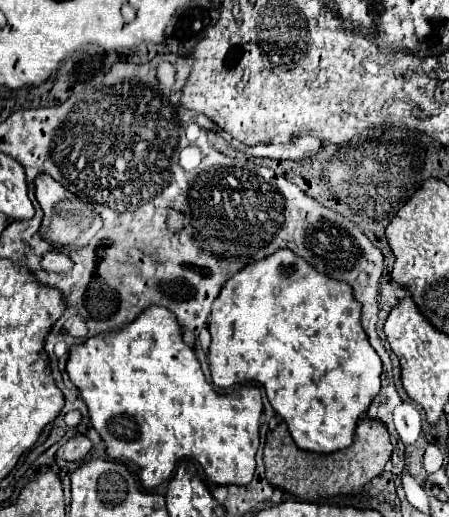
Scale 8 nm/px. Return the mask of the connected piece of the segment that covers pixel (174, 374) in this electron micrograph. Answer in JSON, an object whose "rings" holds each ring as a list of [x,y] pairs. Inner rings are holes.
{"rings":[[[146,307],[146,311],[142,311],[142,315],[138,315],[138,319],[134,319],[134,323],[126,323],[126,327],[120,327],[118,331],[110,331],[110,333],[102,333],[102,335],[96,335],[96,337],[90,337],[88,341],[80,343],[80,345],[72,345],[70,347],[70,353],[68,353],[68,363],[66,363],[66,371],[68,371],[68,377],[70,381],[80,389],[82,393],[82,399],[90,411],[90,421],[94,425],[94,429],[100,433],[100,437],[104,439],[106,443],[106,453],[112,457],[112,459],[118,459],[118,461],[132,461],[140,467],[140,481],[146,489],[152,489],[156,485],[160,485],[162,481],[166,481],[172,473],[172,465],[182,459],[182,457],[192,457],[196,459],[204,471],[206,471],[206,477],[212,481],[212,483],[218,483],[218,485],[248,485],[254,477],[254,455],[258,451],[258,445],[260,445],[260,435],[258,435],[258,429],[260,429],[260,415],[262,415],[262,399],[260,399],[260,389],[256,385],[248,385],[244,387],[244,399],[234,399],[232,395],[224,395],[224,393],[218,393],[206,379],[204,379],[204,373],[200,369],[200,363],[196,359],[196,353],[192,351],[192,347],[188,347],[182,339],[182,329],[178,327],[178,321],[174,319],[172,311],[168,311],[166,307]]]}

